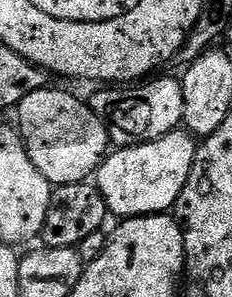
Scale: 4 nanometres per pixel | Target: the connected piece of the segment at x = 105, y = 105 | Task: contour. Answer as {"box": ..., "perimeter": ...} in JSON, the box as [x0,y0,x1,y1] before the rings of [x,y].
{"box":[88,77,184,147],"perimeter":[[[150,77],[136,84],[125,84],[120,88],[101,88],[94,98],[88,99],[89,107],[103,120],[114,147],[138,146],[151,140],[159,140],[184,123],[183,88],[174,78]]]}

